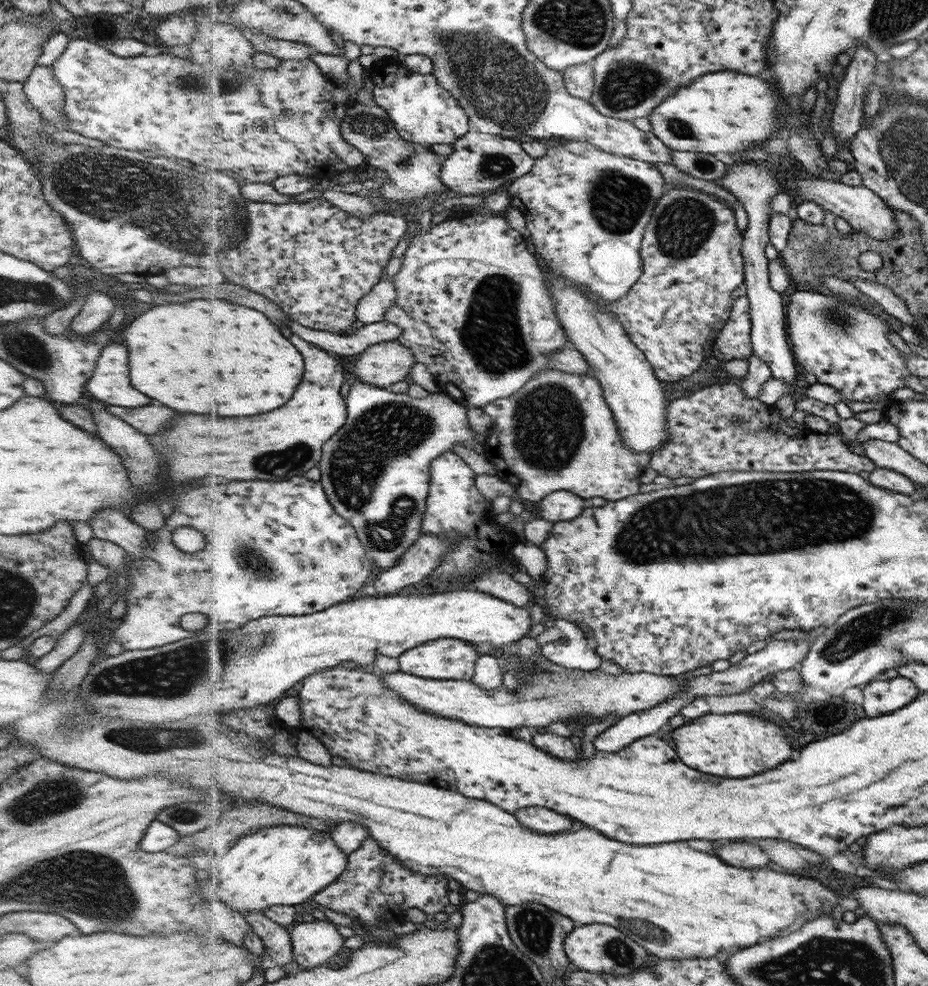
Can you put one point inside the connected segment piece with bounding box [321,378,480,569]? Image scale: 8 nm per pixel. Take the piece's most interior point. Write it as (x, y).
(393, 438)

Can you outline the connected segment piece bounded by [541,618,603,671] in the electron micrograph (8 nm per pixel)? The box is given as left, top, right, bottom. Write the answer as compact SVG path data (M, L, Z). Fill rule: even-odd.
M555 618L553 625L562 636L546 642L541 648L541 656L567 669L592 671L601 667L603 658L593 648L588 648L590 640L576 624Z

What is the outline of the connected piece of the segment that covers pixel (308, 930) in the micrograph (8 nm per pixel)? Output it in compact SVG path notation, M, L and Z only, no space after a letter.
M316 919L312 922L303 922L295 924L291 927L291 935L294 941L294 950L297 962L302 970L312 970L313 968L322 966L338 960L338 958L347 952L344 944L346 937L342 936L342 932L338 930L336 923Z

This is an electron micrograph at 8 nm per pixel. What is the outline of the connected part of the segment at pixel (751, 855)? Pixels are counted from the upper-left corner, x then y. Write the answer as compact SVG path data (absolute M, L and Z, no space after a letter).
M722 844L716 850L716 856L728 860L728 864L736 864L738 868L766 868L770 864L770 858L758 846L752 844Z

